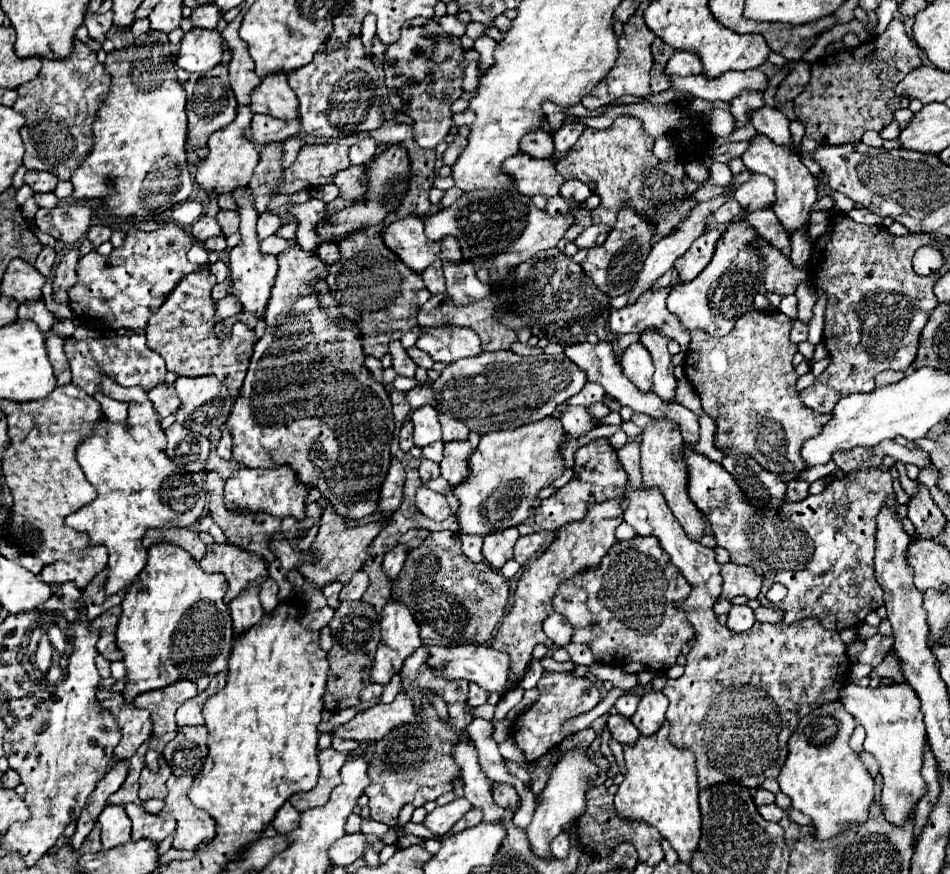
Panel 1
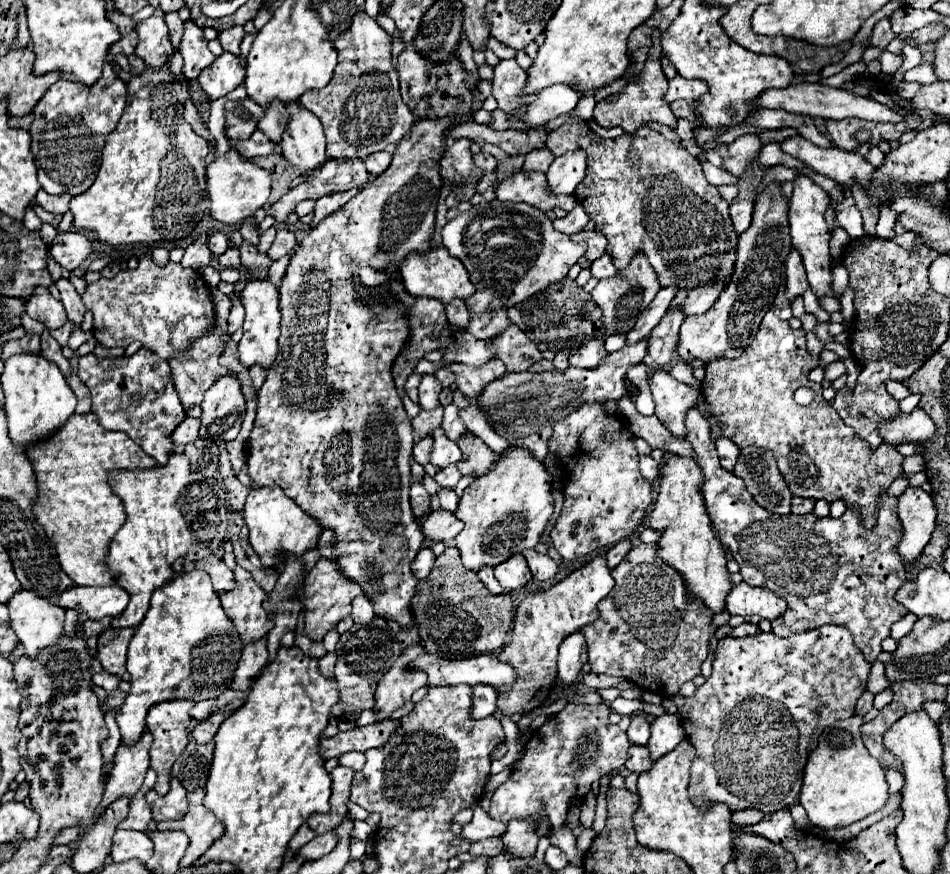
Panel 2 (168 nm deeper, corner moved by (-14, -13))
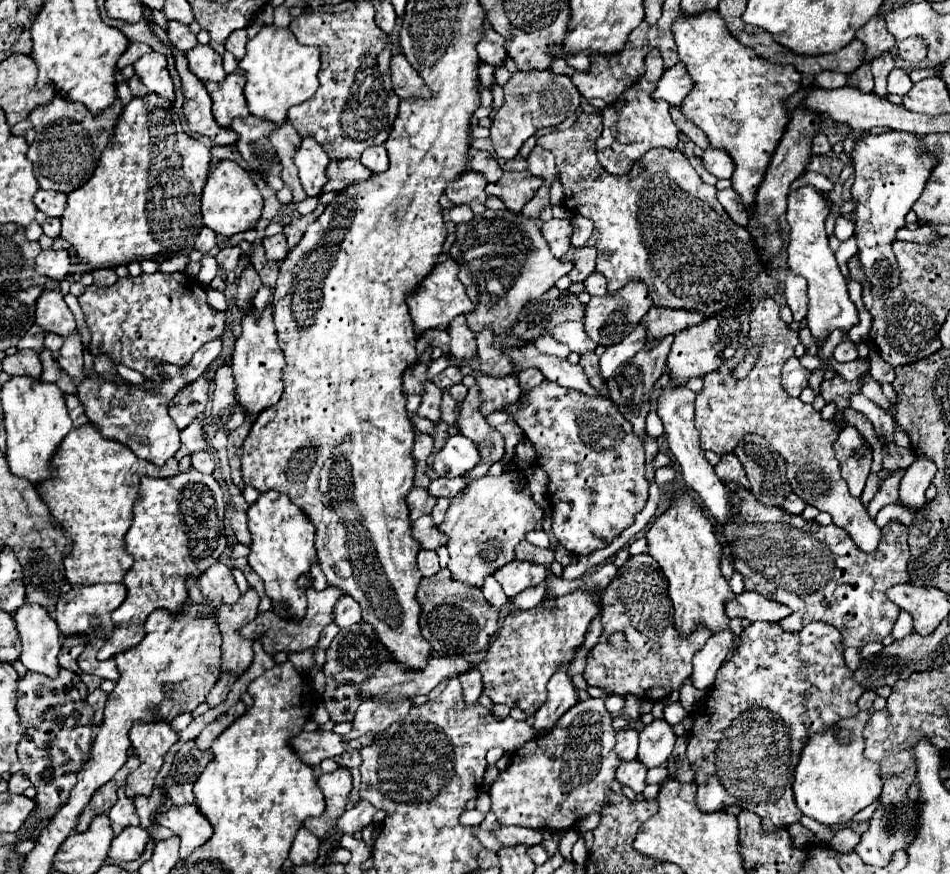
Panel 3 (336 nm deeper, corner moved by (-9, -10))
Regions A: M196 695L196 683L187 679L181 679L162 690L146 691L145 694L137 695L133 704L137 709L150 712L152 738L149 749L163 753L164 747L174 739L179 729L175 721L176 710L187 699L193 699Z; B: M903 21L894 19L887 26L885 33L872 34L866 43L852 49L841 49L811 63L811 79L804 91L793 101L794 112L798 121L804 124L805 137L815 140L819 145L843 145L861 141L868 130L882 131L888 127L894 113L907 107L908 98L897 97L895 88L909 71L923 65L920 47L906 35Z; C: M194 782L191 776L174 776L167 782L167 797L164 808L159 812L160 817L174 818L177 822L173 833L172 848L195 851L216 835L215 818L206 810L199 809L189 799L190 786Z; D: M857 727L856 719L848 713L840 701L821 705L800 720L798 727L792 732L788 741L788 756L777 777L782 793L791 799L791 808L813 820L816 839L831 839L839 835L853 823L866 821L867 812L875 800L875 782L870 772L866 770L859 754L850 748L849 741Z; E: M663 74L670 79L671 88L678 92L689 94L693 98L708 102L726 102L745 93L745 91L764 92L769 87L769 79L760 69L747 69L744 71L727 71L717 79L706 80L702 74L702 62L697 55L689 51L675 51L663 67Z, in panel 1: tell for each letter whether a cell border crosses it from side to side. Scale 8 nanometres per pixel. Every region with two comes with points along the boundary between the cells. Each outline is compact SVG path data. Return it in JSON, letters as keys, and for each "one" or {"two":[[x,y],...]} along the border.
{"A":"one","B":"one","C":"one","D":"one","E":{"two":[[701,74],[690,74],[685,77],[673,76],[670,79]]}}

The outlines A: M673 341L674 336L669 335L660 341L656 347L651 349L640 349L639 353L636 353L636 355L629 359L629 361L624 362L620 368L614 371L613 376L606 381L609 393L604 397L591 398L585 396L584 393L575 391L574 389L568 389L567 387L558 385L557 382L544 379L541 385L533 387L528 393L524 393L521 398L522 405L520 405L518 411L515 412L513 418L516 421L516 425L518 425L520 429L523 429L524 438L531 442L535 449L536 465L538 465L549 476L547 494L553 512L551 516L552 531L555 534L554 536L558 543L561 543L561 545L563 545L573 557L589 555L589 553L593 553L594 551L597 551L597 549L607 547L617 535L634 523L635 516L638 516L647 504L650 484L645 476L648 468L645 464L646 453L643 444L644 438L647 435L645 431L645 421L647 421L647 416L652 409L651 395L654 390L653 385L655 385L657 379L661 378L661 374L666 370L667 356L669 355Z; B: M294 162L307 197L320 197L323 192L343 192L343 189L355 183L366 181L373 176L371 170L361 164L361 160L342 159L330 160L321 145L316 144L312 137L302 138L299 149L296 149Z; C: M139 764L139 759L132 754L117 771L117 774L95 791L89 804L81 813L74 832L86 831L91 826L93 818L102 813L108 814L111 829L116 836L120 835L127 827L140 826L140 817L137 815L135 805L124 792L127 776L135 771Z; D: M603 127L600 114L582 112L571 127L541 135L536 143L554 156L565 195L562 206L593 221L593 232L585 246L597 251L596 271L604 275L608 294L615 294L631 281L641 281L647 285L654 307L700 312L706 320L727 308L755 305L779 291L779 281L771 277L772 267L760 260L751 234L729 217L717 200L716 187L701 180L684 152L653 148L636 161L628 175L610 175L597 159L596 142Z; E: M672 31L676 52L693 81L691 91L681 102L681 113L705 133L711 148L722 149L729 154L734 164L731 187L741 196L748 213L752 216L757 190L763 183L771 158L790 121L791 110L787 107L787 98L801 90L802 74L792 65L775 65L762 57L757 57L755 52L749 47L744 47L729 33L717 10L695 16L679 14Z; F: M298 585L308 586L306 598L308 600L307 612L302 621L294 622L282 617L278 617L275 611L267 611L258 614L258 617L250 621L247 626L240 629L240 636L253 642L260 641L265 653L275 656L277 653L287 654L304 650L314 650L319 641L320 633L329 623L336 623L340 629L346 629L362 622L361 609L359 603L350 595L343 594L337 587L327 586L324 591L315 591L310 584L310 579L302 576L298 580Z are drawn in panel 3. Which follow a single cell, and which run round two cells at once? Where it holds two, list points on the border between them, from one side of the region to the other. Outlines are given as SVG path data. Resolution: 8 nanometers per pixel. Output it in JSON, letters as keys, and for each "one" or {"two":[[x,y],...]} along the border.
{"A":{"two":[[605,396],[617,406],[618,410],[631,425],[634,434],[642,443]]},"B":{"two":[[330,160],[325,169],[328,180],[323,185],[324,191]]},"C":{"two":[[123,788],[121,787],[117,791],[116,799],[107,812]]},"D":"one","E":"one","F":{"two":[[344,594],[333,605],[333,621]]}}

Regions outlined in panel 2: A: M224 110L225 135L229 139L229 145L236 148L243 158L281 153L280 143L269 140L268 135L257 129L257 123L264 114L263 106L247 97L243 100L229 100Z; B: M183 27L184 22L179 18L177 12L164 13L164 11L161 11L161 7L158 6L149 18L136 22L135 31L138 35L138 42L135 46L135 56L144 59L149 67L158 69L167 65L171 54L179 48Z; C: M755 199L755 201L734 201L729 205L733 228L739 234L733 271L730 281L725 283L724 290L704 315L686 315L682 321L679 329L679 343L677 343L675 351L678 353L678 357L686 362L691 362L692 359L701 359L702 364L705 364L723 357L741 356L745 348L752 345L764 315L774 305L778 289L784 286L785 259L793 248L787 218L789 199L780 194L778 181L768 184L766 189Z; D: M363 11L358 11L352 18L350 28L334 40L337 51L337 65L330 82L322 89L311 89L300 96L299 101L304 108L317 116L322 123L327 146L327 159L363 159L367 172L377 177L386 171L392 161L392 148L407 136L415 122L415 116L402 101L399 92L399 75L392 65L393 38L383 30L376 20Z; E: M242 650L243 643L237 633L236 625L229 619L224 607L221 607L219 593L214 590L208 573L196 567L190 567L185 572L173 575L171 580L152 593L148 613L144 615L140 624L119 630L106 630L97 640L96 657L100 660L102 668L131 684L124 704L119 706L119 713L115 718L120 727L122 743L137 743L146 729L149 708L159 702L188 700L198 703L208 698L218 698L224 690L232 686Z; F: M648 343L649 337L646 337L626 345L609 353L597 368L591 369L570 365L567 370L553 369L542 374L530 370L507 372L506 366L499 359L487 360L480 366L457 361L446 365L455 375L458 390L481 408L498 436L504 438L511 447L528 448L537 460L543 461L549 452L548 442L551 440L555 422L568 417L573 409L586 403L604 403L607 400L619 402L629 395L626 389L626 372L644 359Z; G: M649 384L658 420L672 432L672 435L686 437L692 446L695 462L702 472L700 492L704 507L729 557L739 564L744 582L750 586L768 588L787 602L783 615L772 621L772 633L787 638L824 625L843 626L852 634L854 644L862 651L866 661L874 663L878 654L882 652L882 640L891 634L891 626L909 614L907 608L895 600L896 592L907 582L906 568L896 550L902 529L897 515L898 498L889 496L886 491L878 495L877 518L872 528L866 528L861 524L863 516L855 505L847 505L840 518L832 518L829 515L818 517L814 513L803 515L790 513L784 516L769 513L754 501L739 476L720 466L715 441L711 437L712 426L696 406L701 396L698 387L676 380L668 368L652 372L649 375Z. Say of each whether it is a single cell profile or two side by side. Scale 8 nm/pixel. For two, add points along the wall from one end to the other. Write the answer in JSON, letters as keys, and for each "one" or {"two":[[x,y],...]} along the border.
{"A":{"two":[[256,128],[248,137],[229,140]]},"B":{"two":[[165,13],[163,19],[167,27],[168,38],[171,45],[175,48]]},"C":{"two":[[755,201],[749,225],[739,235]]},"D":{"two":[[391,150],[382,149],[367,155],[363,159]]},"E":{"two":[[135,627],[126,648],[125,668],[130,676],[129,681]]},"F":{"two":[[507,373],[489,382],[472,400]]},"G":{"two":[[695,405],[684,415],[683,421],[686,436]]}}

